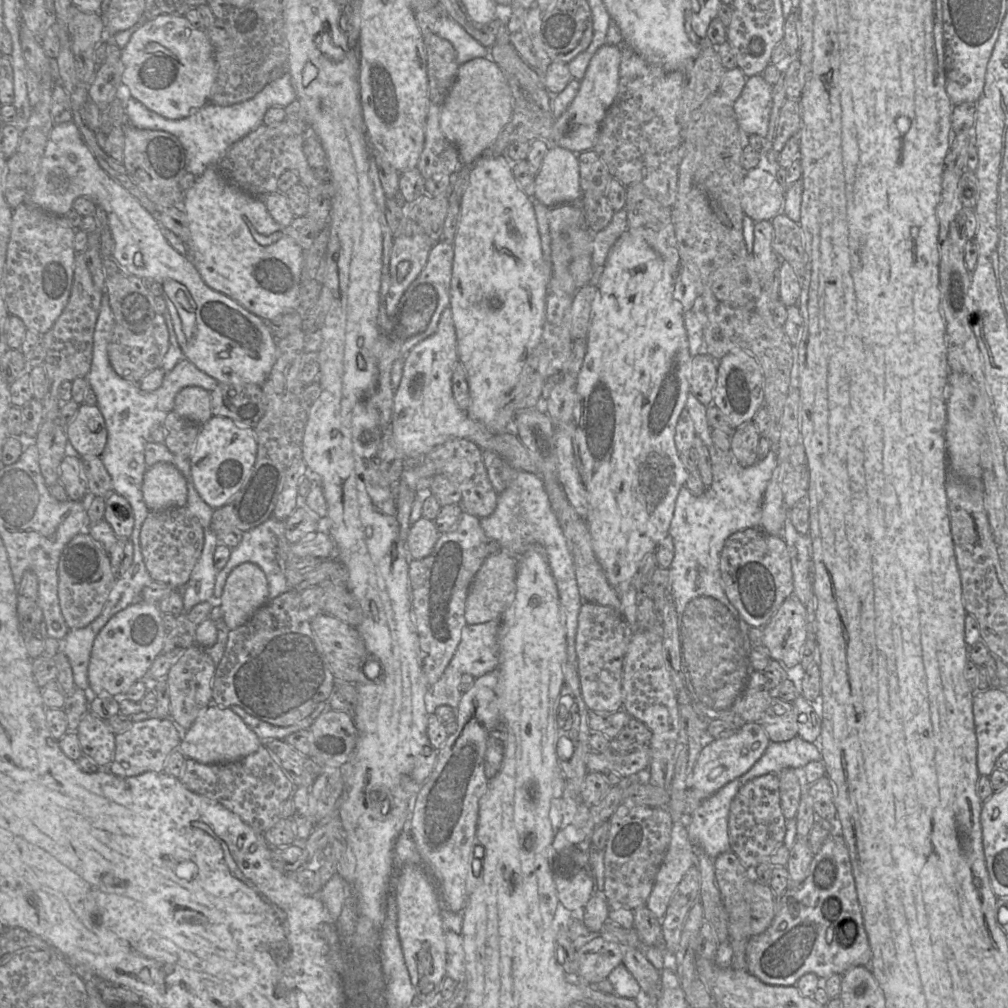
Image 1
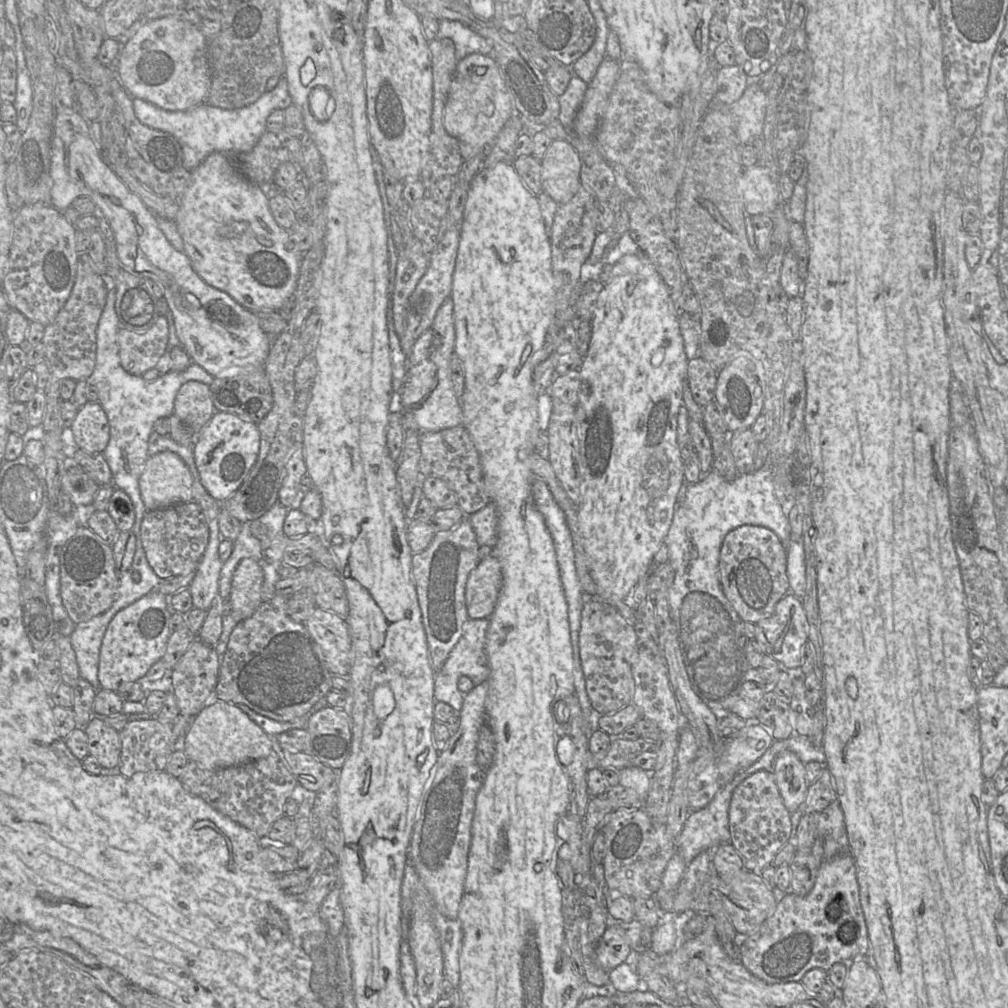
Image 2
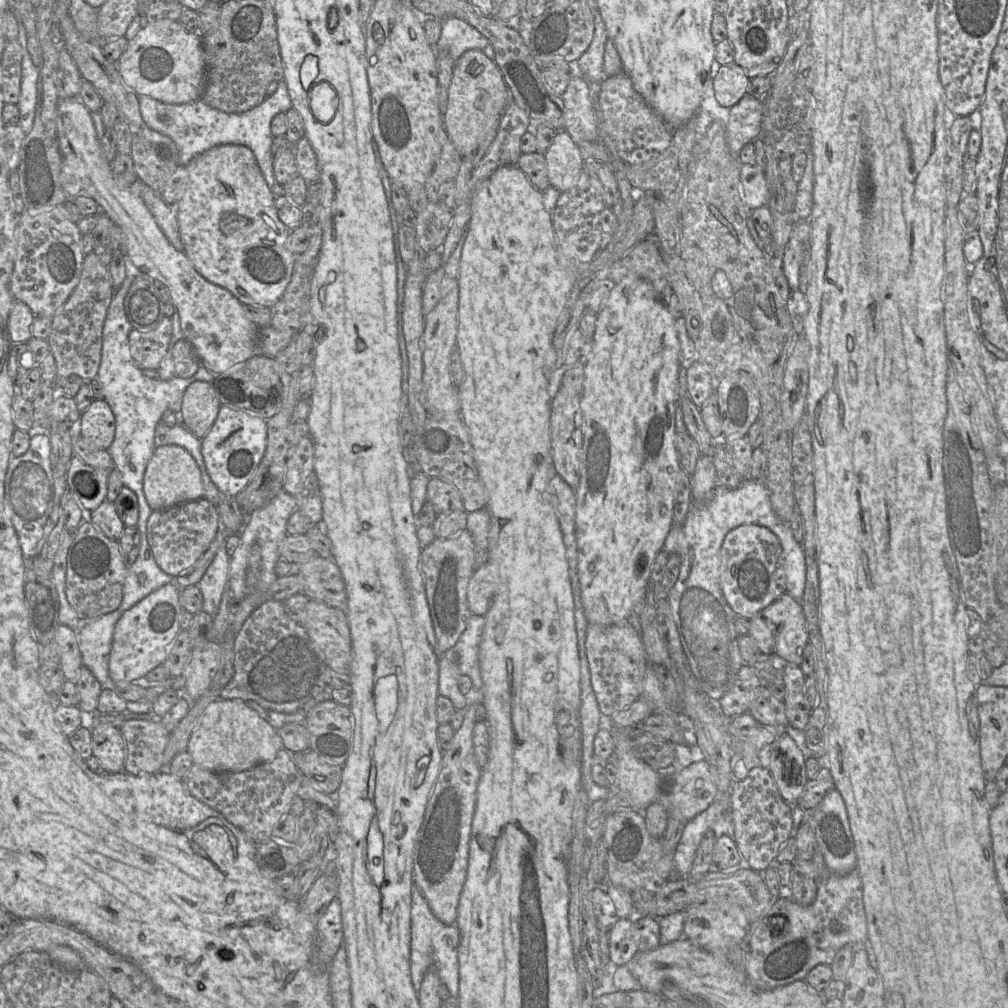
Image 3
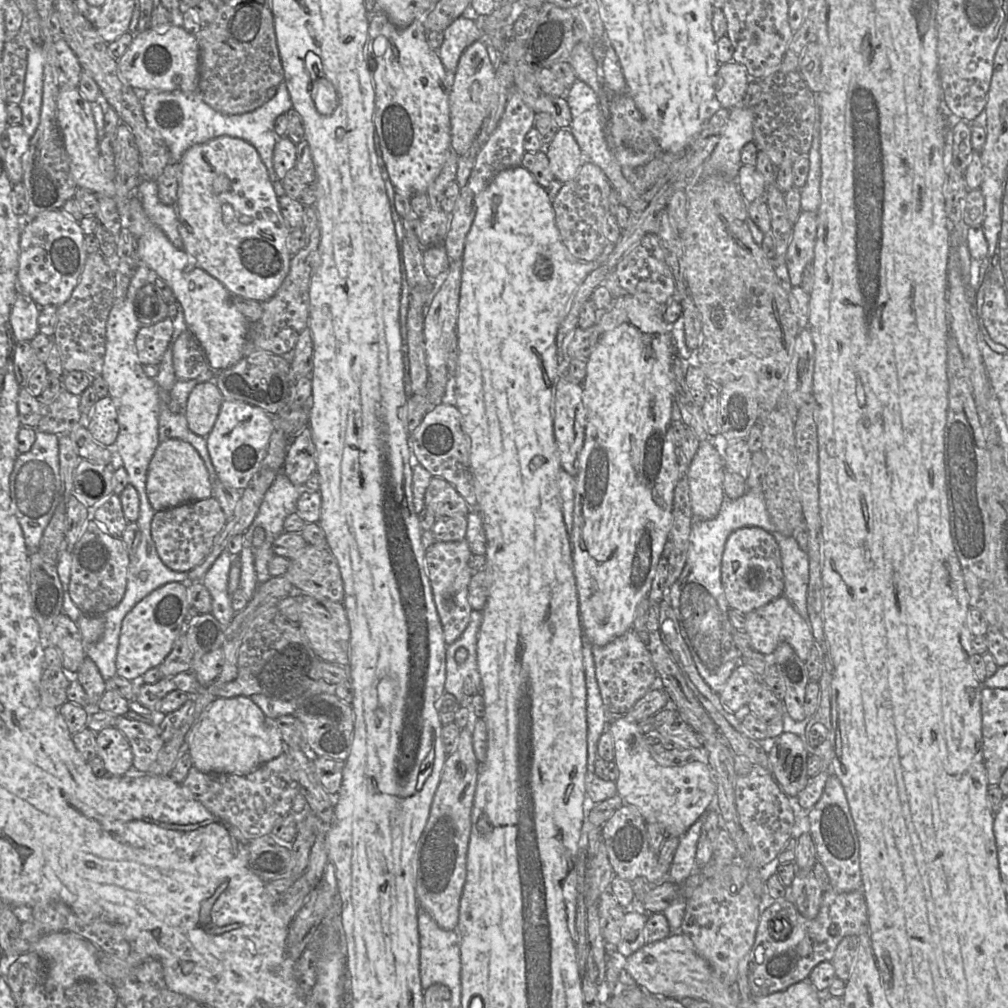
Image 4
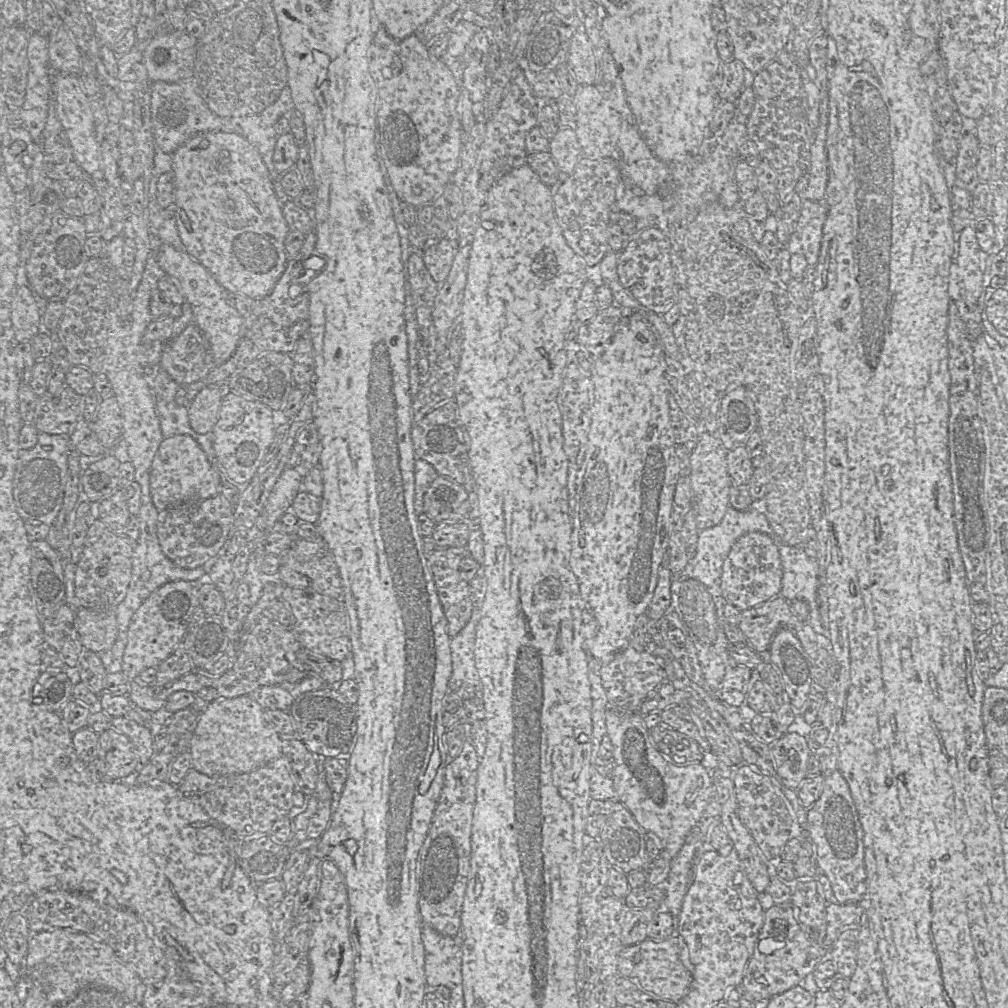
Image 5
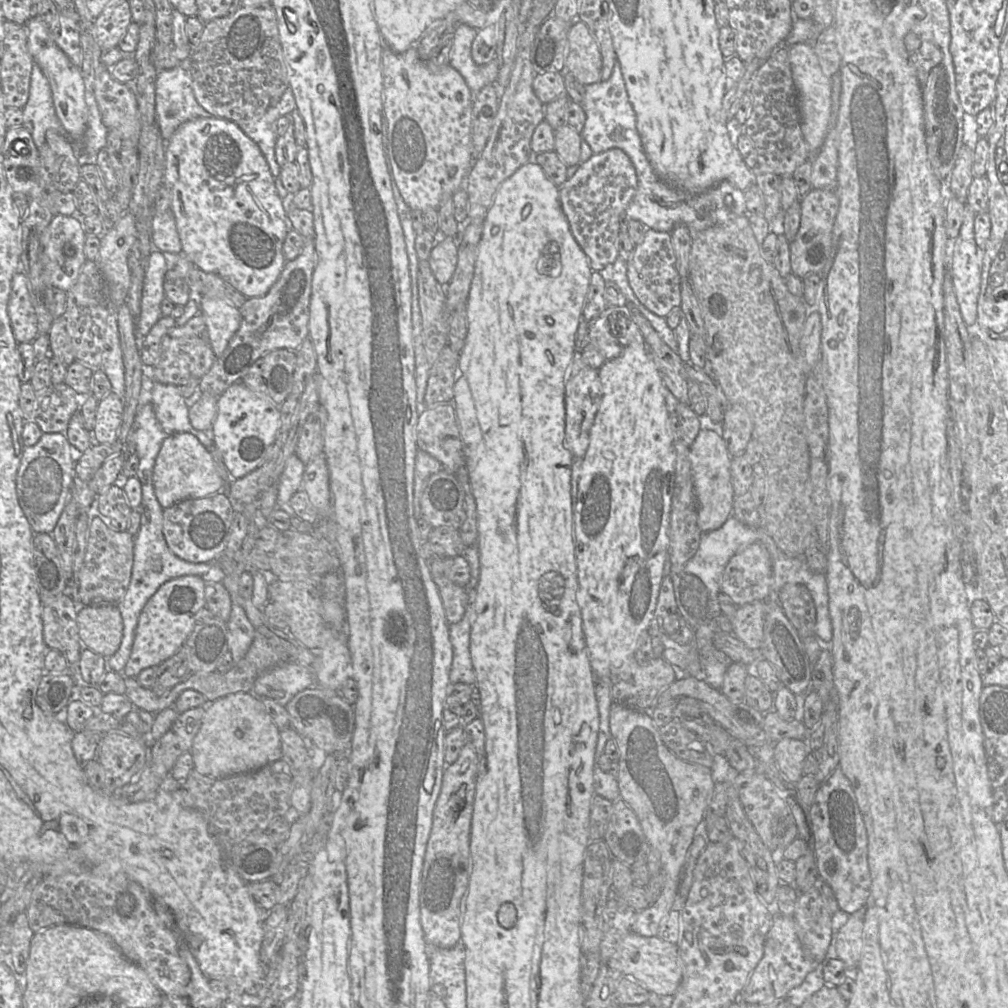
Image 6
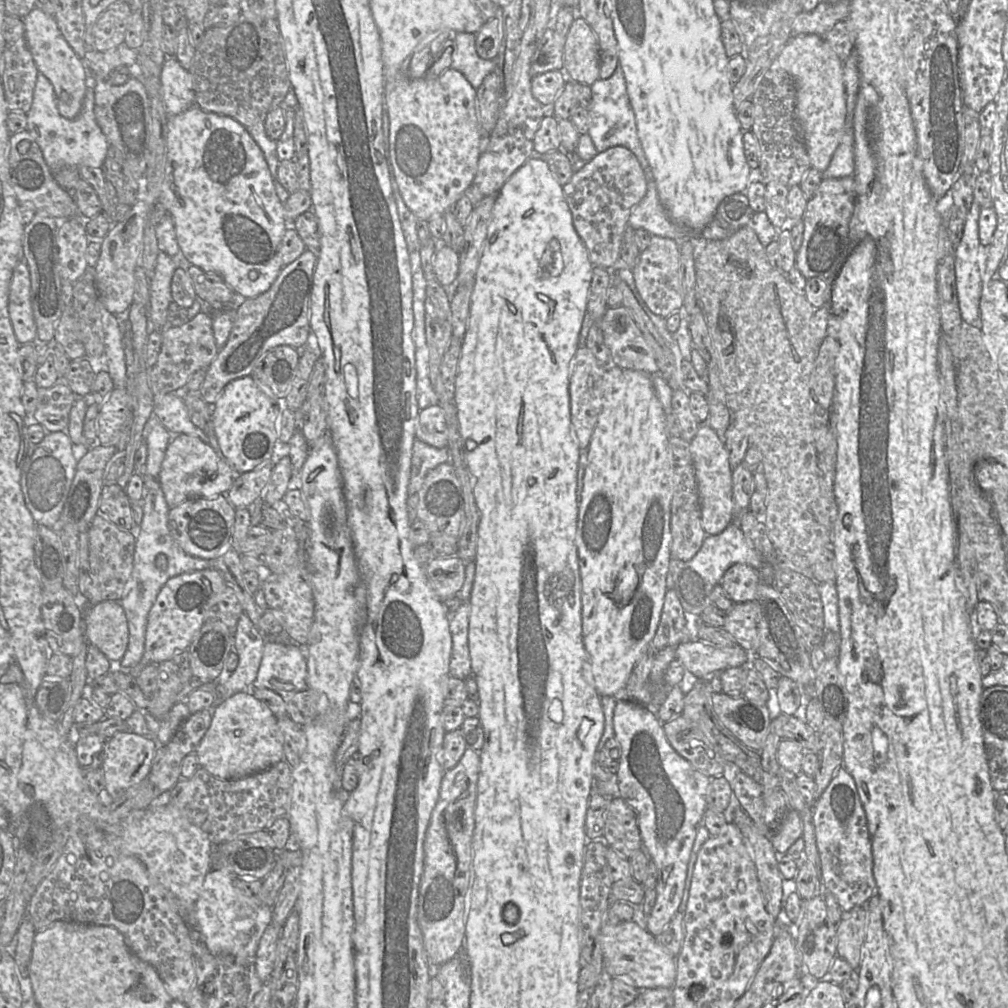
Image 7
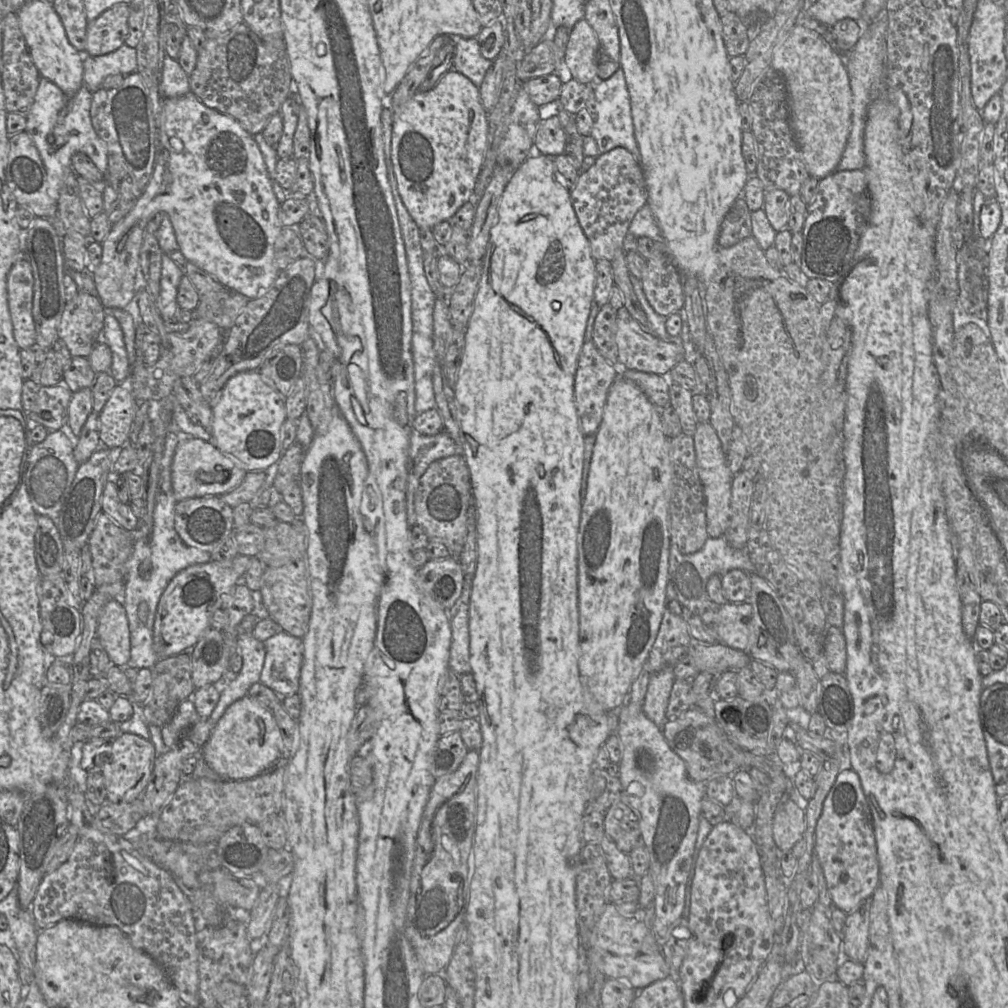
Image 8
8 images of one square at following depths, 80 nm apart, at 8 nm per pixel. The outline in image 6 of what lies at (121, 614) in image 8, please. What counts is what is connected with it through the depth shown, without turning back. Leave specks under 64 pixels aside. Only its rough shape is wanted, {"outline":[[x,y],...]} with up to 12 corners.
{"outline":[[117,604],[83,607],[77,625],[84,648],[118,651],[123,620]]}

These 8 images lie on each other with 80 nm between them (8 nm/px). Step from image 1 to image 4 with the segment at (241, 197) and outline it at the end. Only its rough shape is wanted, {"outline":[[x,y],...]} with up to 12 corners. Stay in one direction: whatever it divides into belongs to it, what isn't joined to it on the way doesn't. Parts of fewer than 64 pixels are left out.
{"outline":[[220,136],[182,156],[184,251],[265,302],[291,229],[257,150]]}

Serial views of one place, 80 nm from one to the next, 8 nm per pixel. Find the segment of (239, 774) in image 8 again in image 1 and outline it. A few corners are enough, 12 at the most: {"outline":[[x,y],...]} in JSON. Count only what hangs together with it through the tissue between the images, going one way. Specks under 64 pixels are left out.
{"outline":[[211,703],[179,749],[202,764],[231,763],[263,742],[230,708]]}

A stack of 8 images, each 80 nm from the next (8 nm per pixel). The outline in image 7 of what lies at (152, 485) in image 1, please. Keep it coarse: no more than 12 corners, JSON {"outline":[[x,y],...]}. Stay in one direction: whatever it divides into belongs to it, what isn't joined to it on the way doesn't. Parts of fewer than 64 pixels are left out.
{"outline":[[180,434],[159,482],[169,508],[225,494],[236,477],[209,443]]}

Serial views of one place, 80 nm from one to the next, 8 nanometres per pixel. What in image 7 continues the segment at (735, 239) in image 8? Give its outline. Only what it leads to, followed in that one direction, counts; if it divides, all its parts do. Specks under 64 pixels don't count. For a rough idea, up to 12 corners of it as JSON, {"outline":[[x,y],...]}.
{"outline":[[743,192],[721,201],[699,239],[721,240],[751,226]]}

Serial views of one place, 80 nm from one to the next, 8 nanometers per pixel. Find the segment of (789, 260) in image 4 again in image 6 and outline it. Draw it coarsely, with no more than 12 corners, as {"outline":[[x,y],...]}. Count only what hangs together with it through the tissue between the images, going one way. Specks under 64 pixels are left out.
{"outline":[[835,190],[801,196],[791,273],[820,275],[830,258]]}

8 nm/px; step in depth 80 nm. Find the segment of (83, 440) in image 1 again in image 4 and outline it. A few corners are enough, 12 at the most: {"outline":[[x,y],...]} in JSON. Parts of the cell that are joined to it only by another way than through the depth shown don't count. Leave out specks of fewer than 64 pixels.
{"outline":[[110,396],[98,399],[85,426],[93,439],[113,447],[117,412]]}

